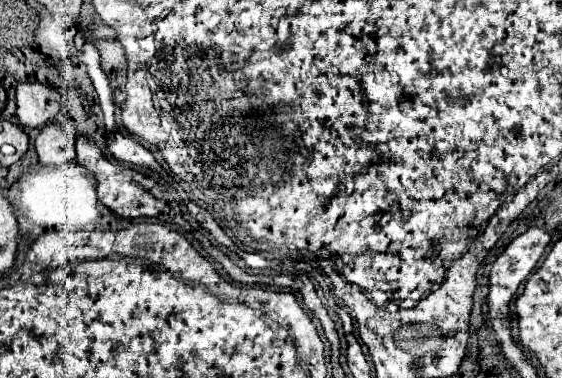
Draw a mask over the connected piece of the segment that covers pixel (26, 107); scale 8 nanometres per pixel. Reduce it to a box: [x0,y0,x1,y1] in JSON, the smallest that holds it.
[17,82,61,128]

